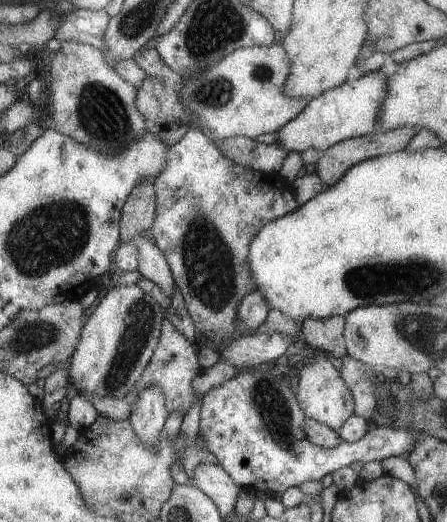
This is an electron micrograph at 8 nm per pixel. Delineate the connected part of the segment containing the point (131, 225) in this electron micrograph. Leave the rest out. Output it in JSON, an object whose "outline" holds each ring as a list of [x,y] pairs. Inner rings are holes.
{"outline":[[[153,179],[137,182],[124,203],[124,217],[120,220],[120,241],[130,240],[136,235],[147,234],[155,216],[155,193]]]}

